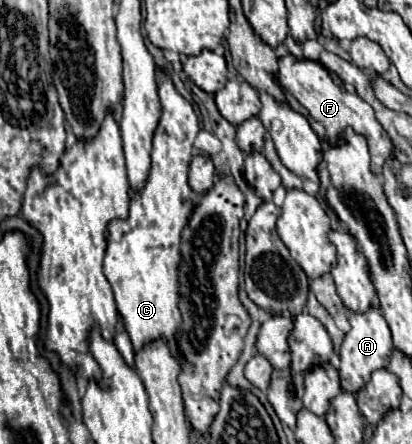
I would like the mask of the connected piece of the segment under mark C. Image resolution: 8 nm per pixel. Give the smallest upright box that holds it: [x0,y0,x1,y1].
[103,69,199,359]

